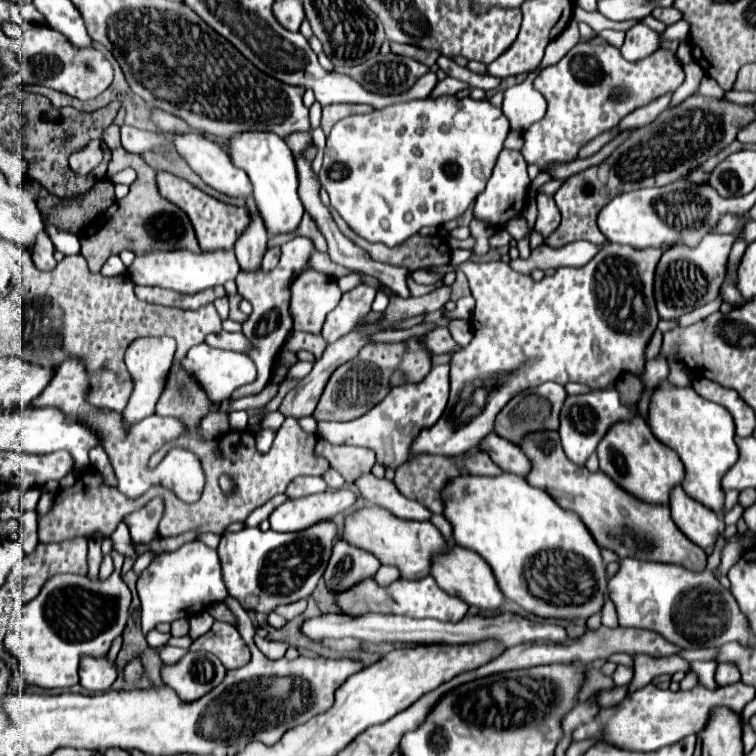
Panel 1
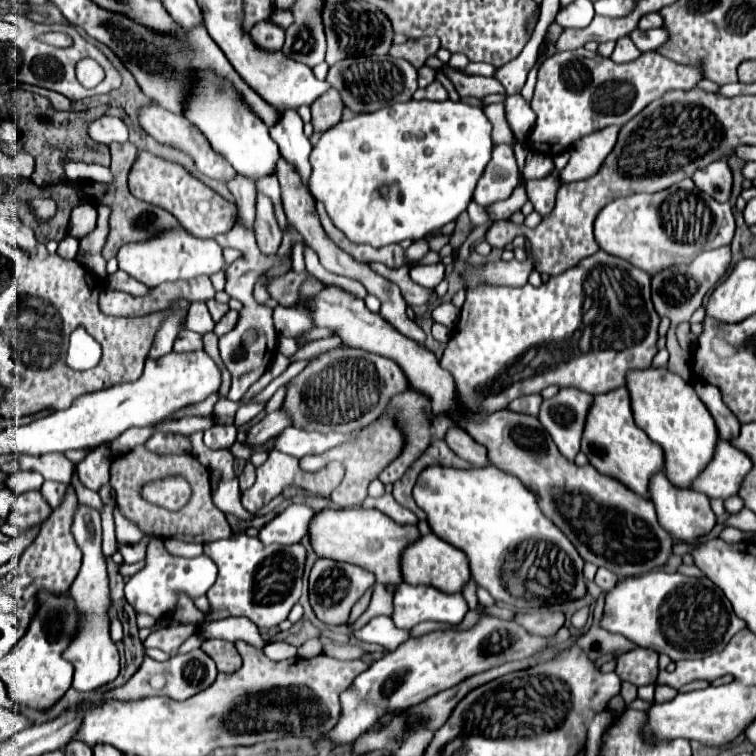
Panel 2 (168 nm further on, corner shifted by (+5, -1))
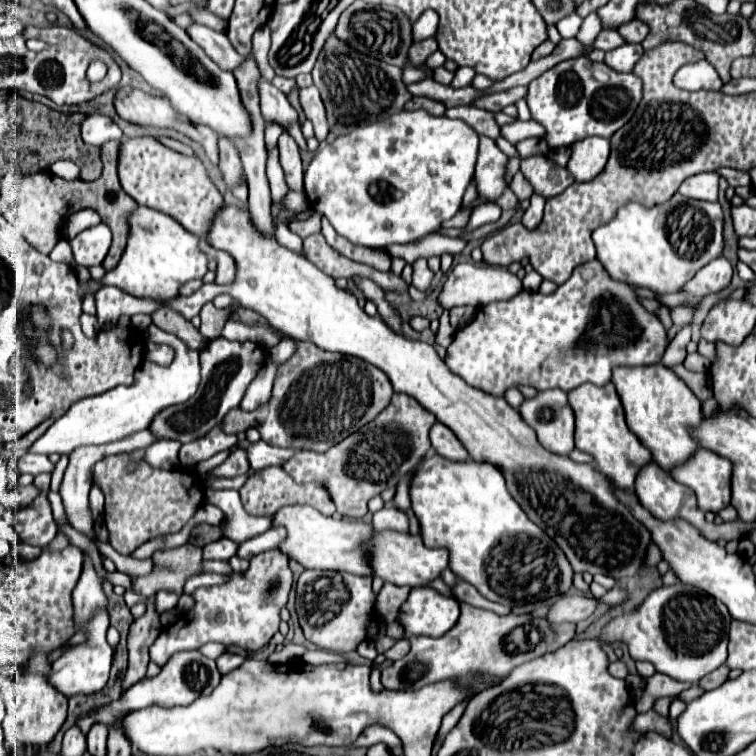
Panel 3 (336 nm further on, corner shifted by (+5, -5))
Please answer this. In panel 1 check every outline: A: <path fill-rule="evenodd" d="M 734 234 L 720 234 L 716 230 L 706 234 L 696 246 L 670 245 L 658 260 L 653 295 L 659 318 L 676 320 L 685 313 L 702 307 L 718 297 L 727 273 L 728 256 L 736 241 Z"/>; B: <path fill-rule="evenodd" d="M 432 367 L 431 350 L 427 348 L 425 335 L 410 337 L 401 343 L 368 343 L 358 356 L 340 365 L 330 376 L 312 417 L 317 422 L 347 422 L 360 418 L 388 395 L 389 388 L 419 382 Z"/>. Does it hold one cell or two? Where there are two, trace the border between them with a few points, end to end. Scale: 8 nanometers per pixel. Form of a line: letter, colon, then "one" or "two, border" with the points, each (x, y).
A: one
B: one

